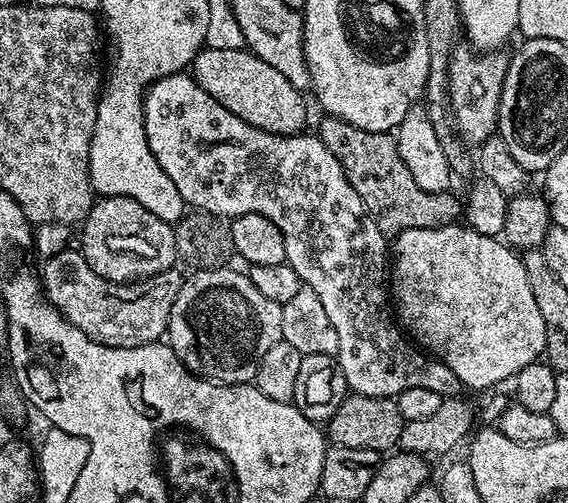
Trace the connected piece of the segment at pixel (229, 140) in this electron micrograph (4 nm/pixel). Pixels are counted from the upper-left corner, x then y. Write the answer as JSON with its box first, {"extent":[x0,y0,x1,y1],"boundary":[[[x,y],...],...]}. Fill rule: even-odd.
{"extent":[139,73,462,399],"boundary":[[[178,73],[156,79],[146,90],[139,109],[143,113],[147,145],[155,157],[155,161],[159,161],[163,173],[167,173],[167,177],[171,177],[175,189],[179,189],[179,193],[190,208],[206,215],[224,217],[229,221],[233,220],[236,215],[243,213],[263,213],[263,217],[267,217],[271,221],[275,221],[275,225],[279,225],[279,233],[283,233],[283,241],[285,242],[285,262],[291,265],[291,269],[295,269],[295,273],[299,273],[304,286],[315,289],[319,301],[323,301],[323,310],[327,313],[327,317],[331,317],[331,325],[335,325],[335,334],[339,336],[339,349],[335,358],[343,369],[343,377],[347,381],[350,392],[367,397],[387,399],[396,397],[403,389],[411,389],[412,387],[432,389],[433,392],[439,393],[442,397],[452,396],[462,390],[462,385],[455,377],[455,373],[451,373],[451,369],[447,369],[445,363],[439,359],[427,357],[424,350],[414,346],[403,334],[402,328],[391,310],[391,295],[387,290],[387,237],[379,229],[379,225],[375,225],[375,221],[369,216],[369,210],[363,205],[359,193],[355,193],[355,189],[351,189],[351,181],[347,181],[347,177],[343,173],[339,161],[331,153],[331,149],[327,149],[327,145],[323,145],[323,141],[318,139],[316,134],[276,135],[275,133],[267,133],[263,129],[255,129],[255,125],[247,125],[247,121],[235,117],[235,113],[223,109],[223,105],[219,105],[215,101],[215,97],[211,97],[211,93],[202,89],[189,73]]]}

